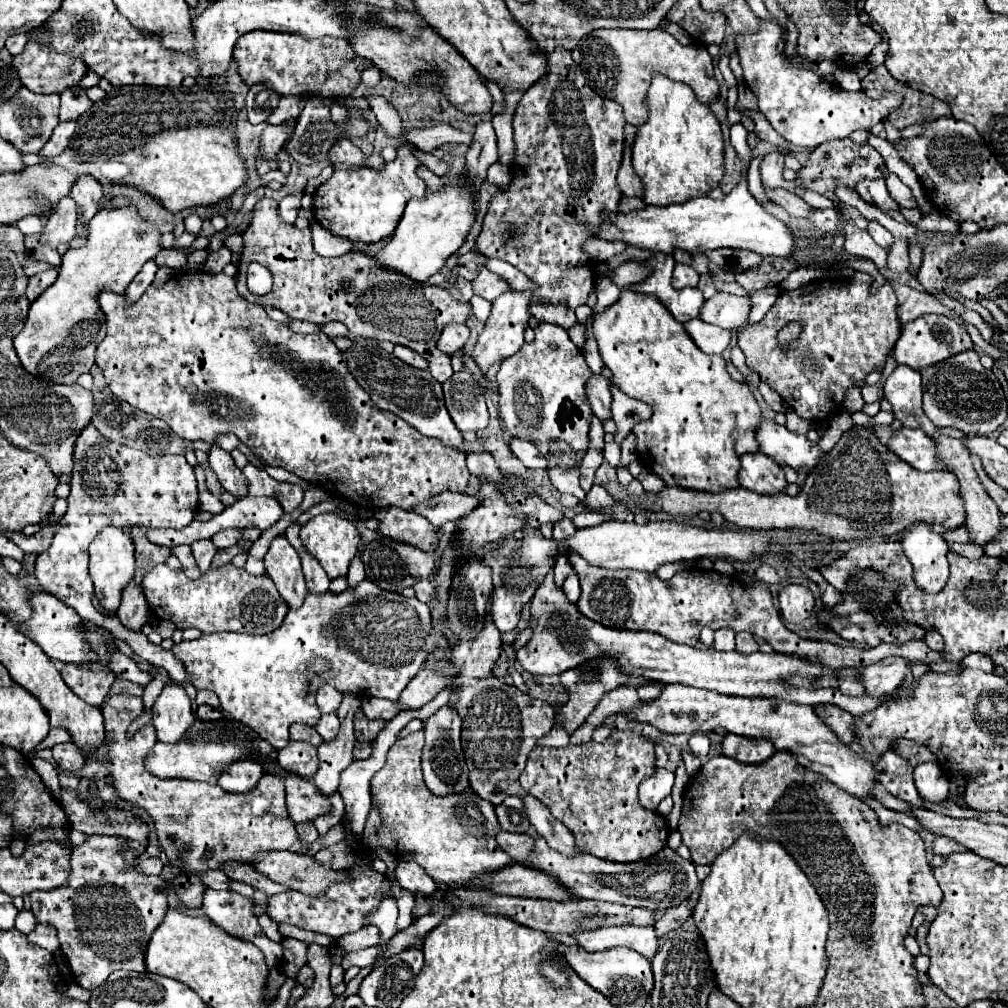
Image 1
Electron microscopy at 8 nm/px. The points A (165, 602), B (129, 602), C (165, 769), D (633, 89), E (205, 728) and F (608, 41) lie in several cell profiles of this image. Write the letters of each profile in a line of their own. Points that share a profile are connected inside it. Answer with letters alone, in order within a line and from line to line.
A
B
C E
D F

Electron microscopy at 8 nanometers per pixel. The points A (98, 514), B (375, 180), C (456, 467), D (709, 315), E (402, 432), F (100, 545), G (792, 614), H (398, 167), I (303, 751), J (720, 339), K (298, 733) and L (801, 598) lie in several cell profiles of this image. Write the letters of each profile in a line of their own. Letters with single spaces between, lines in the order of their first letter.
A
B H
C E
D
F
G L
I
J
K

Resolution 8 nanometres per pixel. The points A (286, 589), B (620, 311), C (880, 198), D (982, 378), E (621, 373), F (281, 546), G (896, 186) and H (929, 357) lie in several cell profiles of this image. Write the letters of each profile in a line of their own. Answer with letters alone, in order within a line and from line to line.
A F
B E
C
D
G
H

